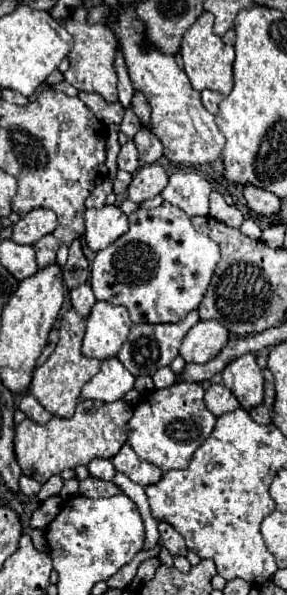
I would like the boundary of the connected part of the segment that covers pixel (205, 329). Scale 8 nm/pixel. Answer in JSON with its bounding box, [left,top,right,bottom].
[180,321,228,363]

